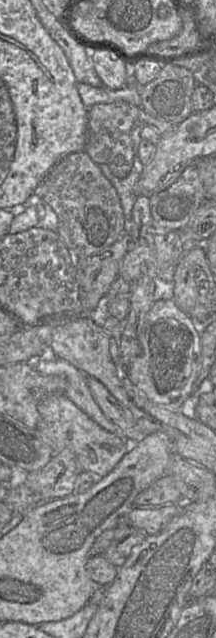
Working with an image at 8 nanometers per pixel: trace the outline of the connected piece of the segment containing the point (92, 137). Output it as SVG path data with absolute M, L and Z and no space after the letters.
M122 100L97 103L88 108L87 141L84 150L95 163L99 165L105 163L116 177L125 178L130 173L134 162L135 153L131 130L135 123L151 125L161 134L172 130L178 124L157 119L141 107Z

